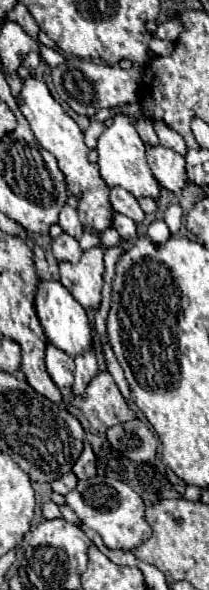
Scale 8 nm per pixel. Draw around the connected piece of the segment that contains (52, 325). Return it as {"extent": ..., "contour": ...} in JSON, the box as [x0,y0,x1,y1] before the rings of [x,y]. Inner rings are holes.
{"extent":[35,280,91,356],"contour":[[[39,280],[37,294],[35,294],[35,310],[37,318],[41,322],[41,328],[51,344],[67,352],[69,356],[81,354],[85,348],[91,346],[91,326],[89,318],[83,310],[83,306],[67,292],[67,288],[61,282],[55,280]]]}

